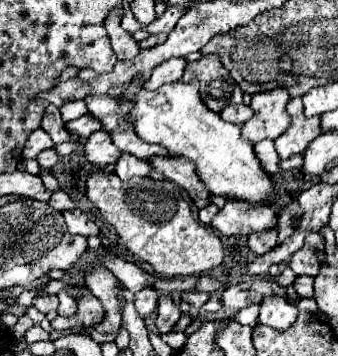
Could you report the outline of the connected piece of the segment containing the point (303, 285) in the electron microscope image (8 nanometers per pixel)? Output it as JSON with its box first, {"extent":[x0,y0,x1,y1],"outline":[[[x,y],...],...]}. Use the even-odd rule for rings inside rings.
{"extent":[293,277,313,297],"outline":[[[297,277],[293,287],[299,297],[313,297],[313,277]]]}

